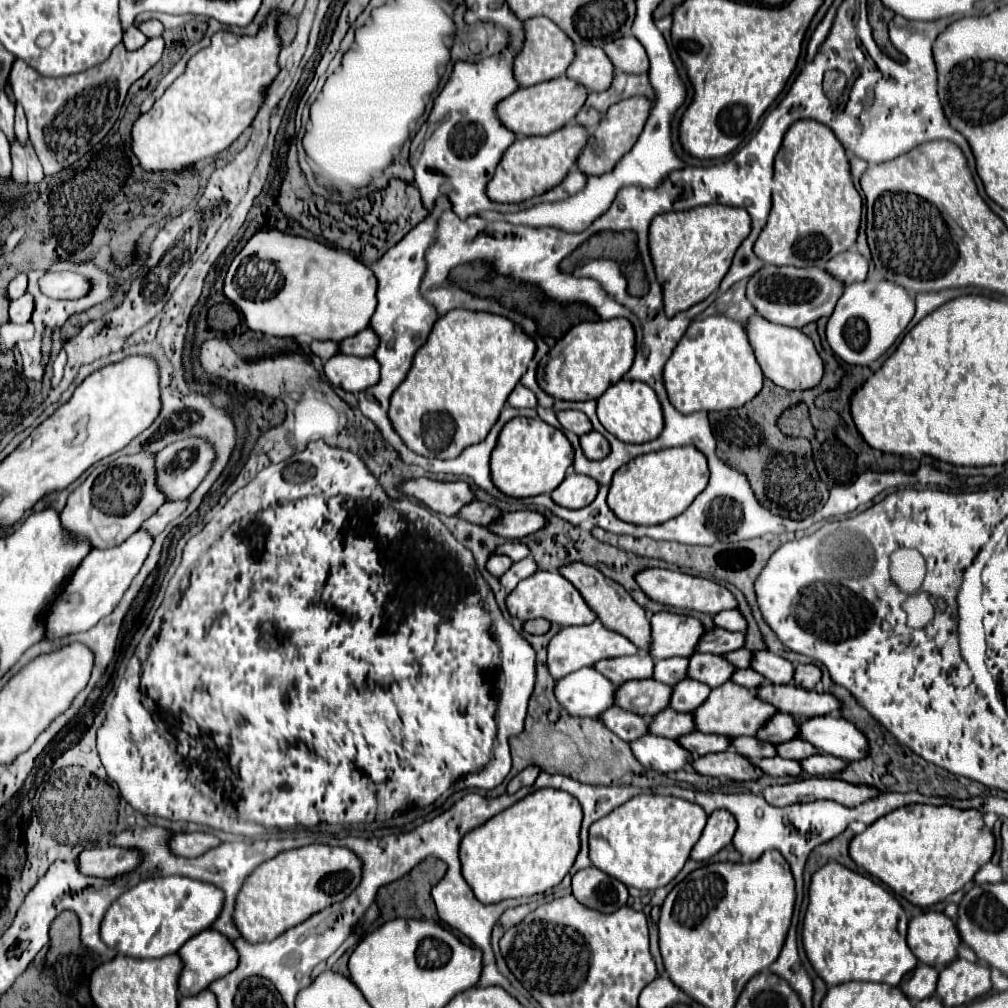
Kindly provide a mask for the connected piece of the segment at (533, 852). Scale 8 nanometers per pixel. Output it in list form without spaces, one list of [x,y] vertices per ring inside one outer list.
[[[538,789],[462,837],[462,875],[480,903],[544,893],[570,871],[580,851],[580,823],[582,809],[574,797],[560,789]]]

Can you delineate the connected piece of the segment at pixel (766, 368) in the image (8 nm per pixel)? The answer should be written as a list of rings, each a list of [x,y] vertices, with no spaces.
[[[754,315],[752,319],[746,321],[746,335],[754,349],[756,361],[762,367],[764,377],[768,377],[778,387],[796,391],[796,389],[812,389],[820,383],[820,379],[824,375],[824,363],[822,363],[818,351],[814,349],[812,339],[808,335],[804,335],[800,329],[776,325],[776,323],[762,319],[760,315]]]

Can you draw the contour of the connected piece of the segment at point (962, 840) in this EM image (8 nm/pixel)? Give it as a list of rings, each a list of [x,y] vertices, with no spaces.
[[[906,805],[882,819],[876,819],[868,829],[860,835],[854,835],[850,841],[850,857],[856,865],[864,867],[870,875],[878,877],[886,883],[896,895],[902,895],[914,905],[928,907],[944,901],[950,893],[962,889],[972,883],[976,871],[988,863],[994,855],[994,835],[984,825],[982,813],[976,809],[956,809],[950,805],[934,807],[934,805]]]

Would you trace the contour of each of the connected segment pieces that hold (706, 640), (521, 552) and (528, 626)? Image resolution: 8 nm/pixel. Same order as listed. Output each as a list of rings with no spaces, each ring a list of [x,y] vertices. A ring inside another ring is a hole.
[[[712,629],[712,631],[704,631],[704,635],[700,637],[696,651],[698,653],[714,653],[714,655],[722,655],[734,649],[740,649],[744,645],[744,633],[730,633],[726,629]]]
[[[506,541],[494,549],[494,555],[508,555],[512,561],[518,561],[518,559],[528,557],[530,553],[528,553],[526,545],[518,543],[518,541]]]
[[[544,619],[526,621],[526,623],[522,625],[522,629],[524,629],[526,633],[536,633],[536,635],[540,635],[540,633],[546,633],[546,631],[550,629],[550,623],[548,623],[548,621],[544,621]]]

